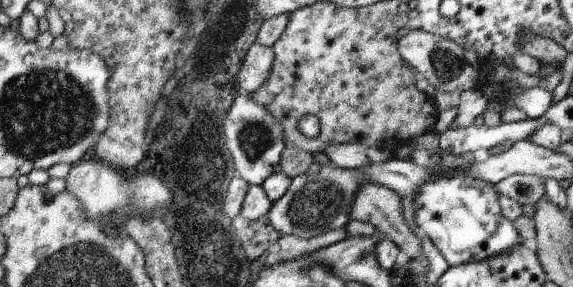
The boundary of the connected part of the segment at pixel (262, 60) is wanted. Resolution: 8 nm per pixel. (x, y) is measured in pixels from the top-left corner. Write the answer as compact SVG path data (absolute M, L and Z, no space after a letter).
M254 42L248 50L247 58L244 58L244 66L238 74L240 91L252 94L264 86L272 70L274 62L274 50L266 46L262 47Z

